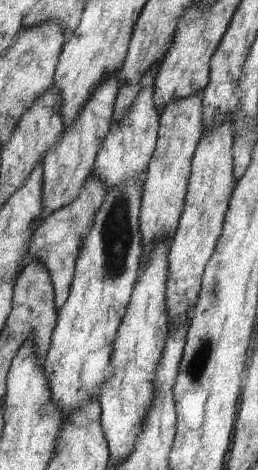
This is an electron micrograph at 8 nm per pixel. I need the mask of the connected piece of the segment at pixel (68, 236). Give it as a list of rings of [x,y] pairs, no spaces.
[[[94,170],[88,176],[87,181],[84,182],[84,186],[80,189],[78,196],[68,206],[62,206],[60,210],[48,214],[44,218],[44,222],[39,223],[35,233],[32,235],[29,258],[40,260],[44,264],[44,270],[46,270],[51,285],[54,287],[56,311],[64,304],[68,296],[70,281],[72,274],[74,274],[74,261],[78,256],[82,238],[84,238],[84,234],[88,234],[92,222],[95,221],[96,210],[100,208],[100,204],[104,200],[104,186],[102,186],[100,180],[92,178],[92,173],[94,173]]]

